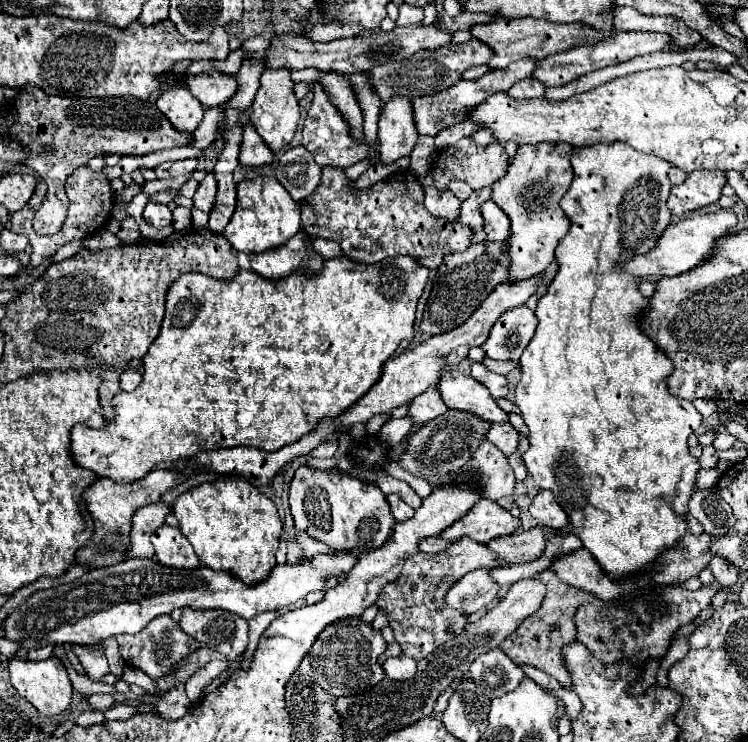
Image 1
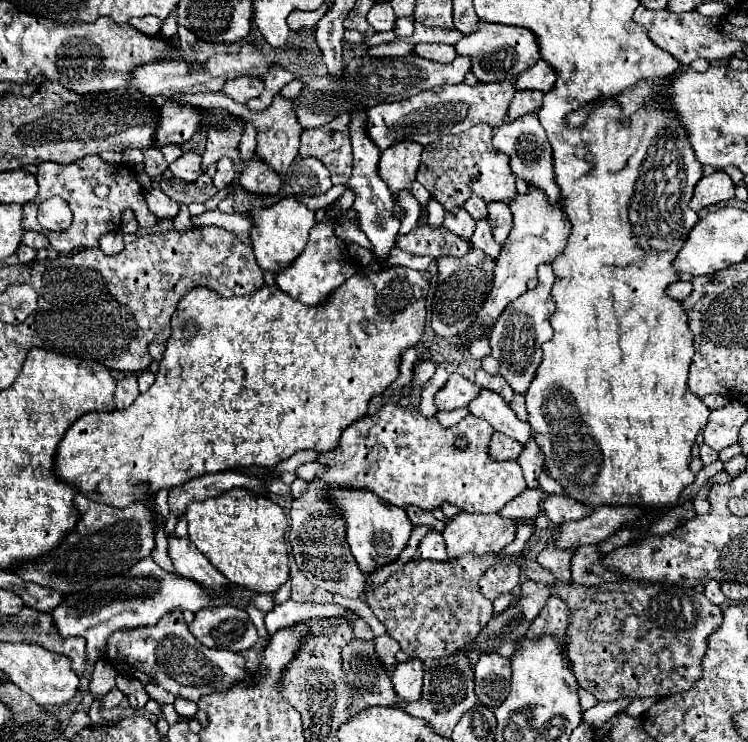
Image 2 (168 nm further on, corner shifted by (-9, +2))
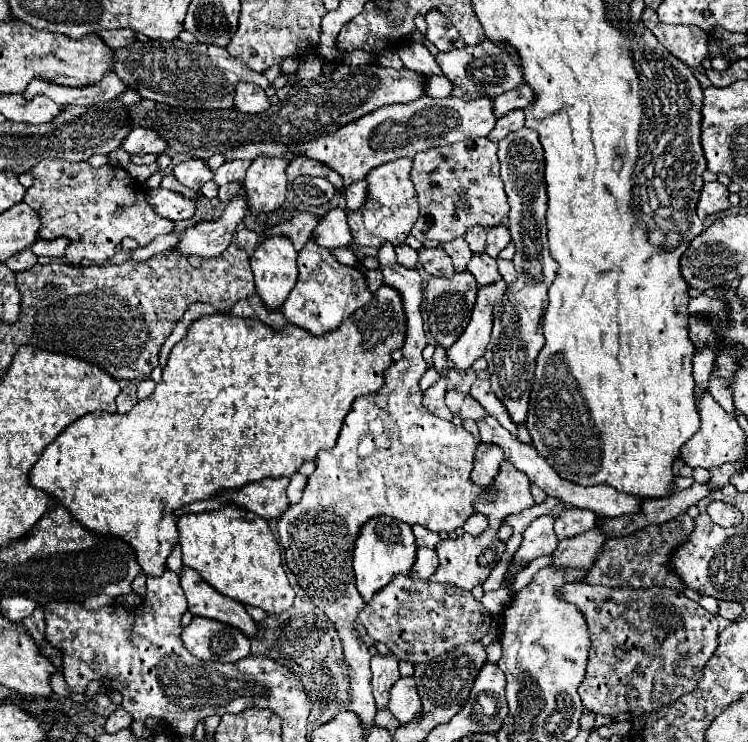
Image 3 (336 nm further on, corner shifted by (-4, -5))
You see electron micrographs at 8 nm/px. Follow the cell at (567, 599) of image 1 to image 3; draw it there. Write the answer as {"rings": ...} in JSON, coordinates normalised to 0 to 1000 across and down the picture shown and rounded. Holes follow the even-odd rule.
{"rings":[[[913,691],[886,708],[868,708],[857,716],[849,716],[846,721],[828,724],[828,726],[811,726],[806,735],[806,743],[795,753],[795,761],[782,775],[782,786],[790,788],[809,788],[809,791],[841,791],[841,794],[868,794],[868,791],[900,791],[905,796],[913,796],[916,788],[910,780],[897,770],[894,751],[897,743],[918,726],[918,721],[926,716],[926,699]]]}

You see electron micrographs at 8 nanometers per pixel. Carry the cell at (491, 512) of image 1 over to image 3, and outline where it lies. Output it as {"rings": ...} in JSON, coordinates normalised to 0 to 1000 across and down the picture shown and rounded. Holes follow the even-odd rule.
{"rings":[[[654,710],[648,713],[640,724],[635,721],[616,721],[611,726],[592,726],[584,737],[582,737],[584,748],[587,748],[587,764],[582,770],[582,775],[576,778],[576,783],[587,783],[587,786],[603,786],[611,788],[616,794],[632,794],[638,788],[643,788],[654,770],[659,767],[659,761],[667,756],[667,751],[675,743],[675,732],[667,729],[664,724],[664,713]]]}

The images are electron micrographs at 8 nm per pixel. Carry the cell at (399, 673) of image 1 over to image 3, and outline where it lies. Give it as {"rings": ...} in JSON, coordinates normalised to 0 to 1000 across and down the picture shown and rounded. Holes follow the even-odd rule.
{"rings":[[[536,912],[520,934],[520,958],[533,969],[536,977],[549,974],[563,958],[563,942],[557,937],[552,912]]]}

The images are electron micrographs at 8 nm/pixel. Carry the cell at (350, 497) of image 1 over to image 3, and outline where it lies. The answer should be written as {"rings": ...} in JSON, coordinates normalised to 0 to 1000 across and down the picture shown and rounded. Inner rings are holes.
{"rings":[[[499,697],[496,702],[491,702],[491,708],[480,713],[480,724],[475,729],[472,743],[472,767],[477,778],[477,794],[485,810],[496,810],[499,799],[515,791],[531,772],[544,775],[555,756],[555,743],[555,724],[544,705],[528,702],[525,697]]]}

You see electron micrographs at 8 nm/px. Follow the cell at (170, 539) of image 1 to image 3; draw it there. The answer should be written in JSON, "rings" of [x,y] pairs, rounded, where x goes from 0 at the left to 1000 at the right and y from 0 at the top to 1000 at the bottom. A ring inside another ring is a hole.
{"rings":[[[245,761],[239,780],[253,813],[253,823],[258,829],[306,840],[322,848],[325,853],[330,853],[330,858],[338,858],[344,853],[344,842],[336,834],[336,829],[328,823],[328,818],[282,794],[282,788],[266,780],[266,772],[261,772],[261,767],[250,767]]]}

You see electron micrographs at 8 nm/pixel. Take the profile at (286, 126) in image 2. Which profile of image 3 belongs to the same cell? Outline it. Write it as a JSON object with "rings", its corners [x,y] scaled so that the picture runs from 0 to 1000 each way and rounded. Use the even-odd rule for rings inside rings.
{"rings":[[[378,212],[338,214],[325,244],[336,287],[360,287],[378,276],[384,257],[384,220],[386,217],[378,217]]]}

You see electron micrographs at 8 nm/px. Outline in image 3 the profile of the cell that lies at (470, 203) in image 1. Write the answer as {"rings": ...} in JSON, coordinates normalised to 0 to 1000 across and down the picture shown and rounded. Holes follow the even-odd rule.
{"rings":[[[632,341],[624,363],[632,368],[635,379],[640,387],[651,384],[651,381],[659,381],[659,379],[667,379],[667,365],[664,365],[664,349],[659,346],[651,346],[651,341]]]}

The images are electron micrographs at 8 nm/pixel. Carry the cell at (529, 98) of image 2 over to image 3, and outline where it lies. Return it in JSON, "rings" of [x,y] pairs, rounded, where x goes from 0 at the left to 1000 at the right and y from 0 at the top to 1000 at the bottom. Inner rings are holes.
{"rings":[[[689,147],[689,150],[672,155],[672,158],[664,163],[662,174],[654,179],[651,187],[659,190],[659,193],[664,193],[664,190],[670,190],[675,182],[680,182],[680,179],[686,179],[686,177],[694,177],[699,168],[702,168],[702,152],[694,150],[694,147]]]}

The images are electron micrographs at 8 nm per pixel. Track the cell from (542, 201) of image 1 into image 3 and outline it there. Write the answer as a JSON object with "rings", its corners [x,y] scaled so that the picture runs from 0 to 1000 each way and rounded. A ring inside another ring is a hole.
{"rings":[[[662,379],[662,384],[648,384],[638,395],[638,408],[630,425],[630,433],[619,451],[598,470],[600,487],[614,497],[622,500],[632,492],[635,484],[646,481],[646,473],[656,454],[656,416],[667,400],[678,392],[678,381]]]}

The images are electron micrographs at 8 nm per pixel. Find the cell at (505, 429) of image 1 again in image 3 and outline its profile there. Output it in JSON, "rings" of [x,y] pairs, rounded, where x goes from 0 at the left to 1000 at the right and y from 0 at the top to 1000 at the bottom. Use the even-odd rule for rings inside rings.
{"rings":[[[643,597],[635,608],[635,629],[632,629],[630,646],[638,654],[654,654],[664,643],[672,621],[675,621],[672,608],[664,600]]]}

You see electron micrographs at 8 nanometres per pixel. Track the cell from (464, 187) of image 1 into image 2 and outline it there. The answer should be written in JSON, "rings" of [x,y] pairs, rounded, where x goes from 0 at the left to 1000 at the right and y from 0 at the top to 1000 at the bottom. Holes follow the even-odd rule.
{"rings":[[[631,264],[623,275],[620,275],[620,280],[626,283],[626,288],[634,294],[634,296],[647,296],[647,294],[652,294],[652,283],[650,283],[650,272],[644,270],[644,267],[636,267],[636,264]]]}

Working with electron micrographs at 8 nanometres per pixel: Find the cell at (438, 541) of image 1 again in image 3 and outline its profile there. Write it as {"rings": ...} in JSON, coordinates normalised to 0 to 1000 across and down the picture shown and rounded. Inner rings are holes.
{"rings":[[[560,737],[557,740],[557,751],[555,751],[555,759],[552,759],[552,764],[549,764],[549,775],[557,780],[557,778],[563,778],[563,780],[574,780],[579,772],[582,772],[582,767],[584,767],[584,745],[582,745],[582,740],[571,740],[571,737]]]}

